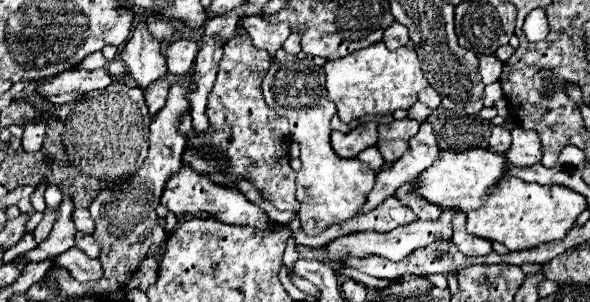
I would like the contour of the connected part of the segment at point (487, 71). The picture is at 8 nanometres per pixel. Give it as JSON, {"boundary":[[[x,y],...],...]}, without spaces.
{"boundary":[[[479,54],[479,72],[483,78],[483,84],[493,84],[499,80],[501,76],[501,62],[497,60],[497,56],[487,56],[487,54]]]}

